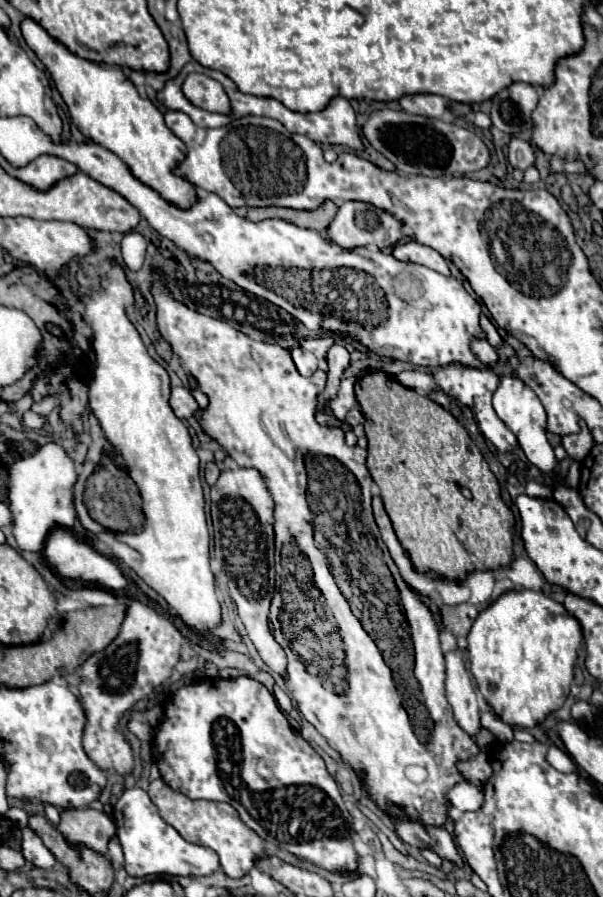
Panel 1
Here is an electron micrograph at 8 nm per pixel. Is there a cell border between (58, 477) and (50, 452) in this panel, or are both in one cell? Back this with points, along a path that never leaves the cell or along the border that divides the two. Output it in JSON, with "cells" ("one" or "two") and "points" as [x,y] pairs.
{"cells":"one","points":[[50,465]]}

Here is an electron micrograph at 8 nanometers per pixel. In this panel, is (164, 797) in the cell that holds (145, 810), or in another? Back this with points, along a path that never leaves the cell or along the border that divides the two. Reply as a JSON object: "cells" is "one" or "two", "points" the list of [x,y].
{"cells":"two","points":[[146,788],[151,801],[157,806],[159,815],[165,823],[172,825],[183,839],[197,845],[210,847],[218,856]]}

